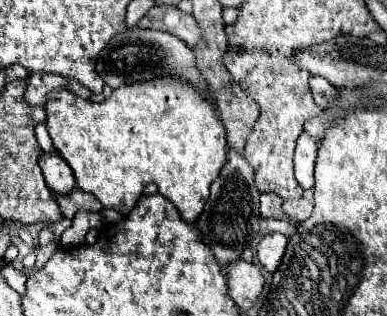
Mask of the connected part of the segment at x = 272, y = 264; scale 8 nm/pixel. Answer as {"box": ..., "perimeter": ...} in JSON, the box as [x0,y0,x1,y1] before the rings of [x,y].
{"box":[258,233,288,273],"perimeter":[[[268,233],[262,237],[258,245],[258,259],[270,273],[278,269],[282,255],[286,253],[286,245],[288,245],[288,237],[284,237],[282,233]]]}

